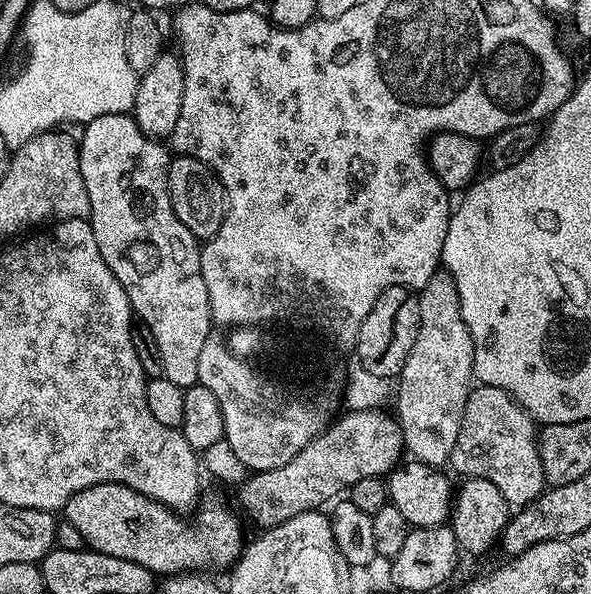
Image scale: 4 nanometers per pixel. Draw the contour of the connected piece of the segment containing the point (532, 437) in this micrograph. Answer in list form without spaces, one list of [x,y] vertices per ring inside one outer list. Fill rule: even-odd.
[[[481,383],[470,392],[467,399],[463,423],[459,427],[459,439],[455,443],[453,454],[449,456],[449,465],[455,472],[462,473],[462,478],[478,477],[487,479],[487,483],[495,483],[495,487],[503,491],[503,499],[507,499],[511,507],[527,505],[541,496],[546,488],[543,463],[539,459],[538,436],[538,422],[533,420],[533,416],[520,403],[513,400],[507,391],[491,383]]]

